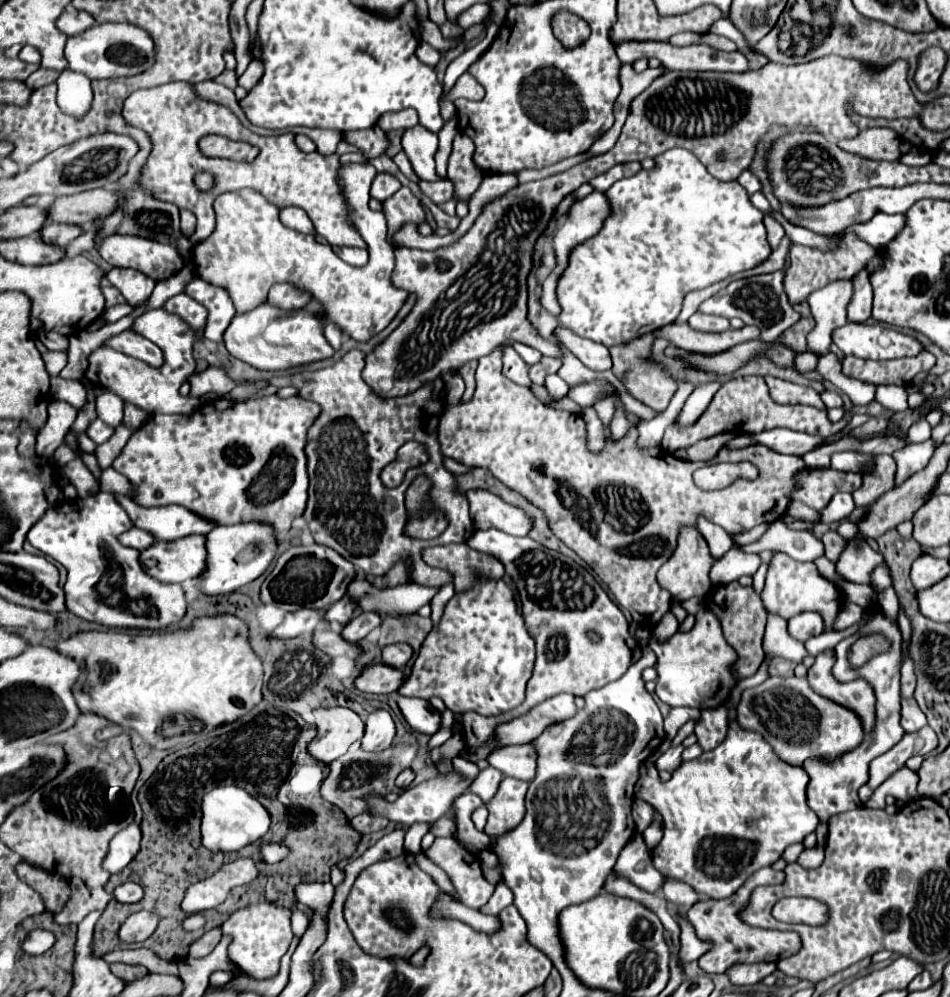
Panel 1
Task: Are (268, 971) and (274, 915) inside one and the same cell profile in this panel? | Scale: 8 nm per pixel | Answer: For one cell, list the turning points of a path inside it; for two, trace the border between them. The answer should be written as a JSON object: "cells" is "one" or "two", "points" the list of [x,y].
{"cells":"one","points":[[267,943]]}

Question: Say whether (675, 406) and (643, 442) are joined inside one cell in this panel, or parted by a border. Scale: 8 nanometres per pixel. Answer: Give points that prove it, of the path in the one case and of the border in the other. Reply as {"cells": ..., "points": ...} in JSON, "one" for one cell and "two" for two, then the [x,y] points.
{"cells":"one","points":[[659,424]]}

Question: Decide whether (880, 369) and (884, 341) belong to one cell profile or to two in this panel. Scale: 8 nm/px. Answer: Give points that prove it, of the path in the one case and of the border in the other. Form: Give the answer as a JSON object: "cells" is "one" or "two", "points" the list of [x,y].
{"cells":"two","points":[[845,356],[852,355],[858,358],[872,360],[891,360],[917,356],[918,354],[920,354],[920,352],[923,352],[924,349]]}

